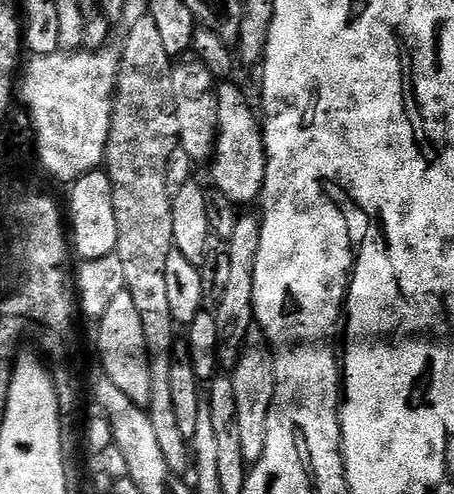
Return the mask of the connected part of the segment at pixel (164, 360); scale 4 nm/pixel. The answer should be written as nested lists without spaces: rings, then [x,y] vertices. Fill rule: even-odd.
[[[152,17],[134,20],[127,27],[128,35],[120,50],[120,71],[116,76],[116,93],[112,104],[112,123],[110,124],[108,146],[105,148],[104,162],[106,173],[112,181],[114,192],[114,216],[118,216],[118,244],[115,254],[122,260],[126,271],[126,288],[134,296],[138,307],[138,317],[142,320],[142,336],[146,336],[148,363],[150,364],[150,404],[146,407],[150,424],[158,439],[158,445],[166,459],[170,472],[184,476],[193,469],[194,455],[189,439],[182,436],[174,413],[174,399],[170,388],[170,368],[174,347],[177,345],[178,327],[170,316],[168,289],[166,288],[166,259],[174,248],[174,216],[172,215],[172,193],[166,188],[166,164],[180,145],[178,116],[174,104],[174,80],[172,67],[174,60],[162,44],[158,24]]]

